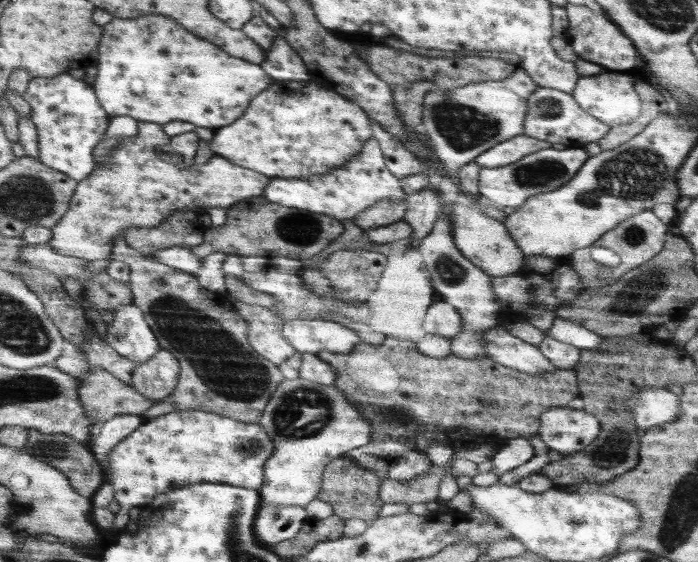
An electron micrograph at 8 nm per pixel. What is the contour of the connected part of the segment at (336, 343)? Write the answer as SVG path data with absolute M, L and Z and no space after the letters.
M320 318L283 321L282 336L300 354L316 355L322 351L349 354L361 343L352 328Z

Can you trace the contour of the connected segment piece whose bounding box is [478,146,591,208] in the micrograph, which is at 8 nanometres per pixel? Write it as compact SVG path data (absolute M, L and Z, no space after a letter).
M551 146L520 158L512 164L494 168L481 167L479 172L479 191L486 199L494 200L502 206L518 208L528 197L555 191L564 186L591 156L584 149Z

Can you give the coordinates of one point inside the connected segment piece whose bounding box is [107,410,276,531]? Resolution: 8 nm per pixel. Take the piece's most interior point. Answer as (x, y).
(173, 450)

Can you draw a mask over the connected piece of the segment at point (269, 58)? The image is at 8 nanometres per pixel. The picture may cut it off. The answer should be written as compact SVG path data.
M276 38L274 44L266 51L264 62L260 62L261 69L266 71L276 81L306 81L309 72L304 61L286 42L285 38Z

